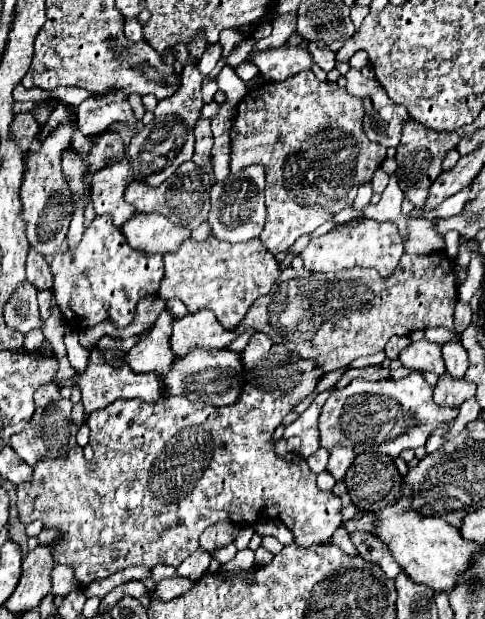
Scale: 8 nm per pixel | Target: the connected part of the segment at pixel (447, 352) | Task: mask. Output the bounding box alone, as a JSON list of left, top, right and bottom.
[443,343,469,379]

